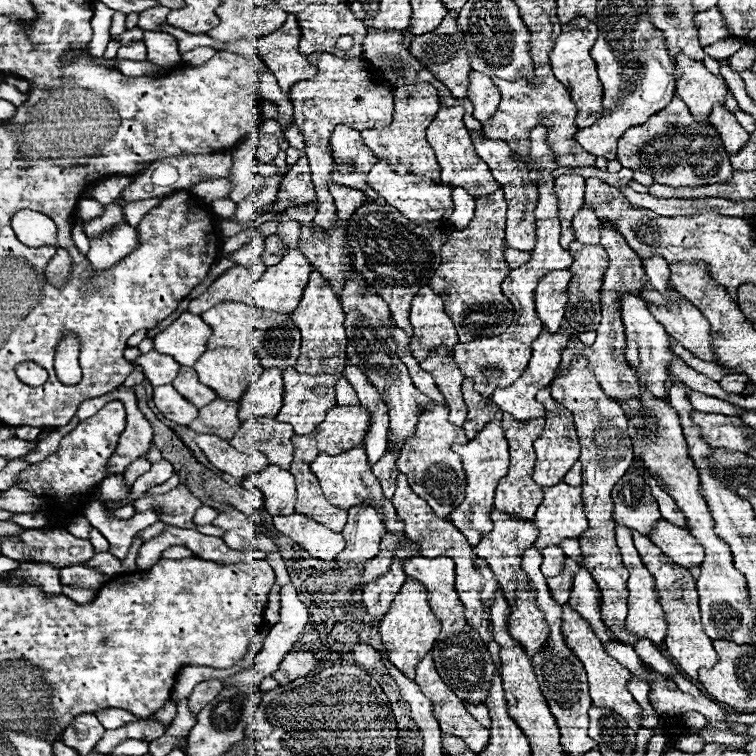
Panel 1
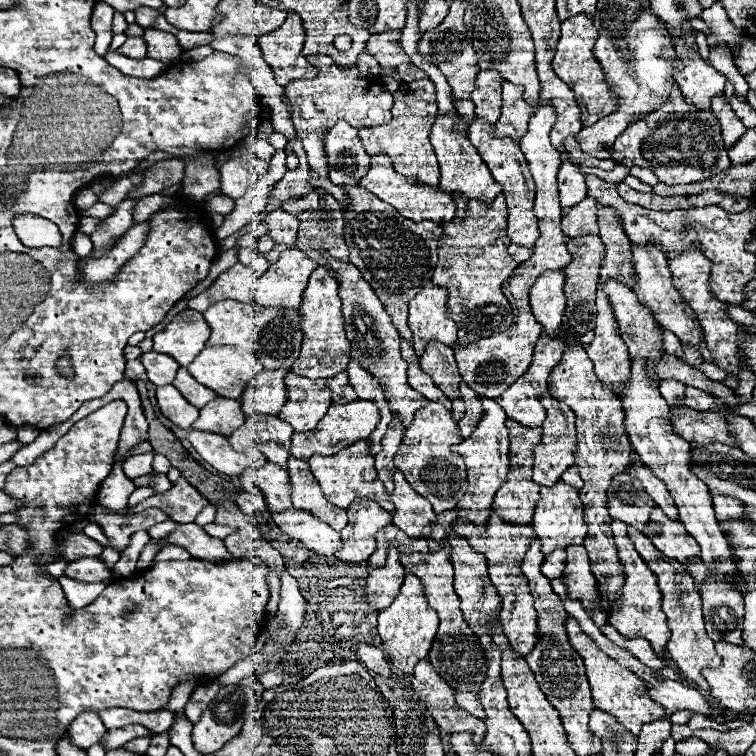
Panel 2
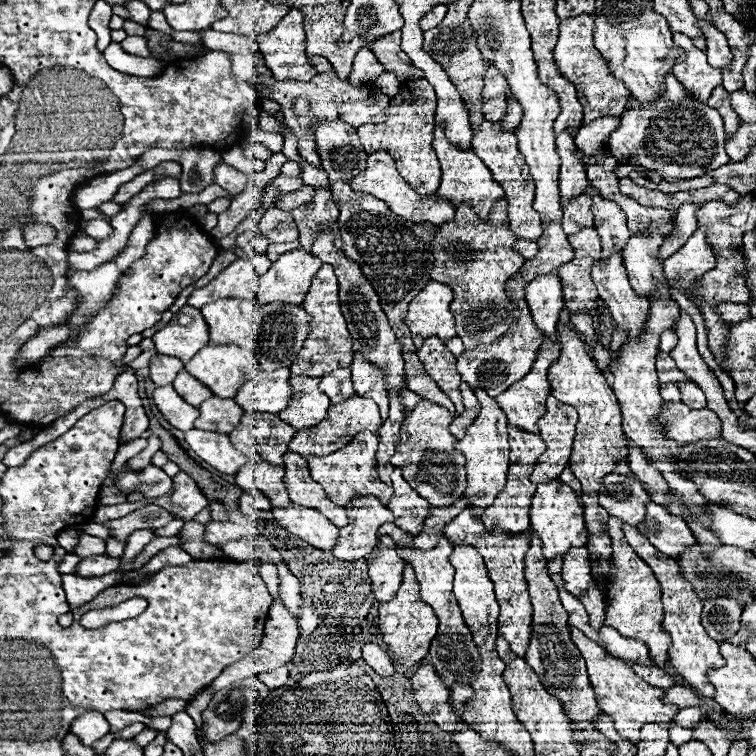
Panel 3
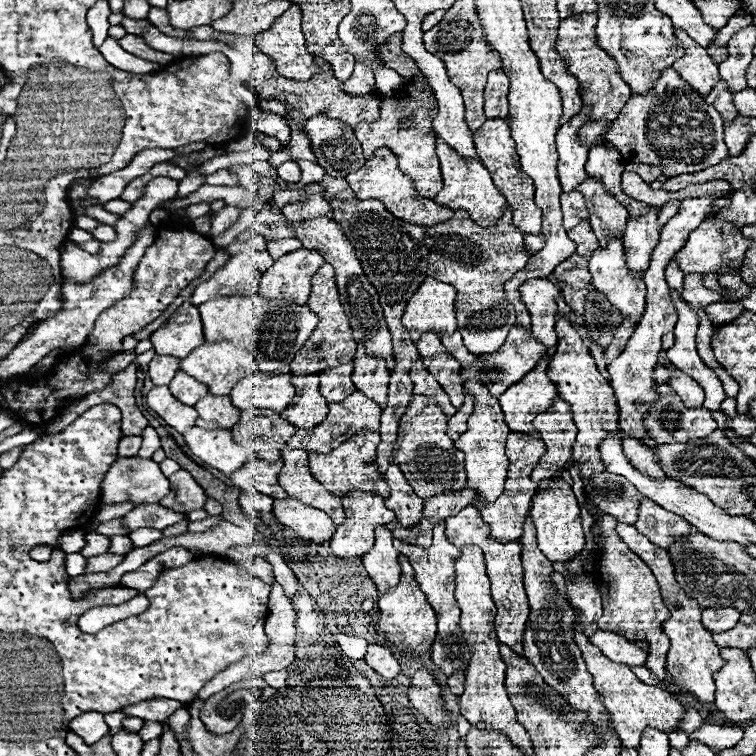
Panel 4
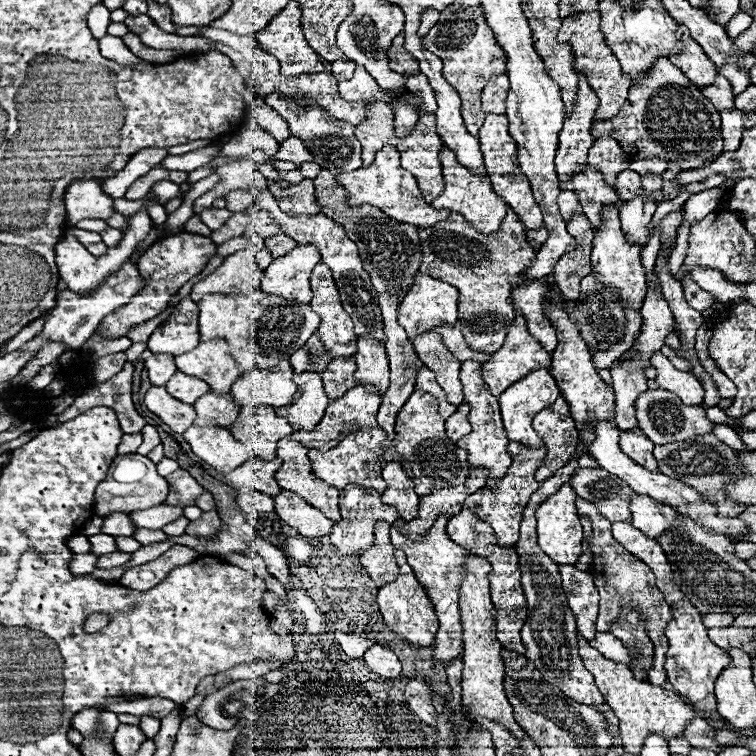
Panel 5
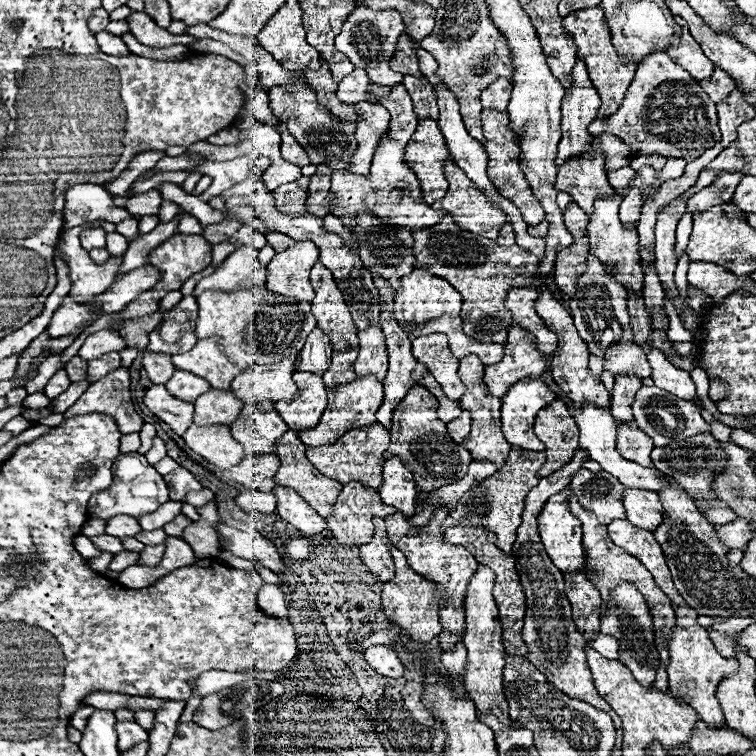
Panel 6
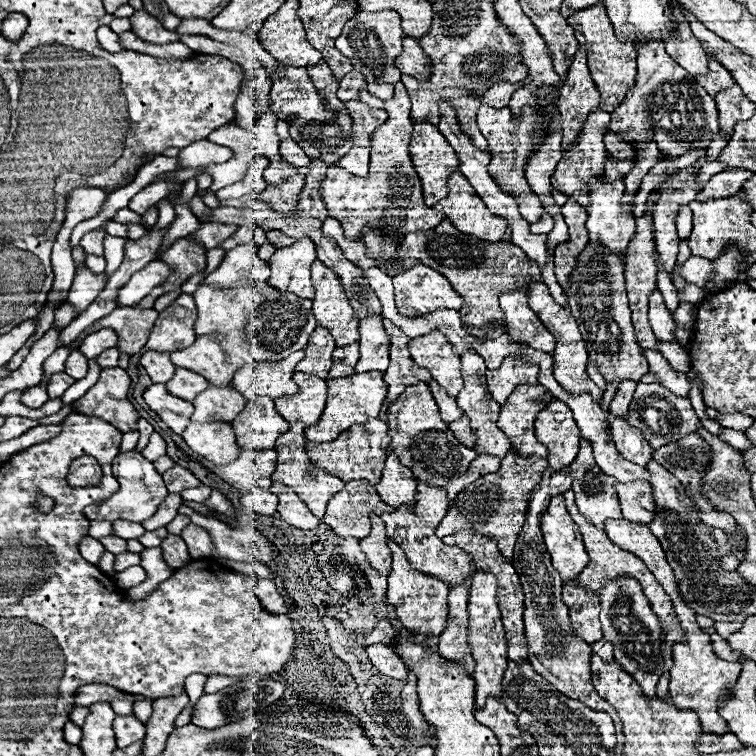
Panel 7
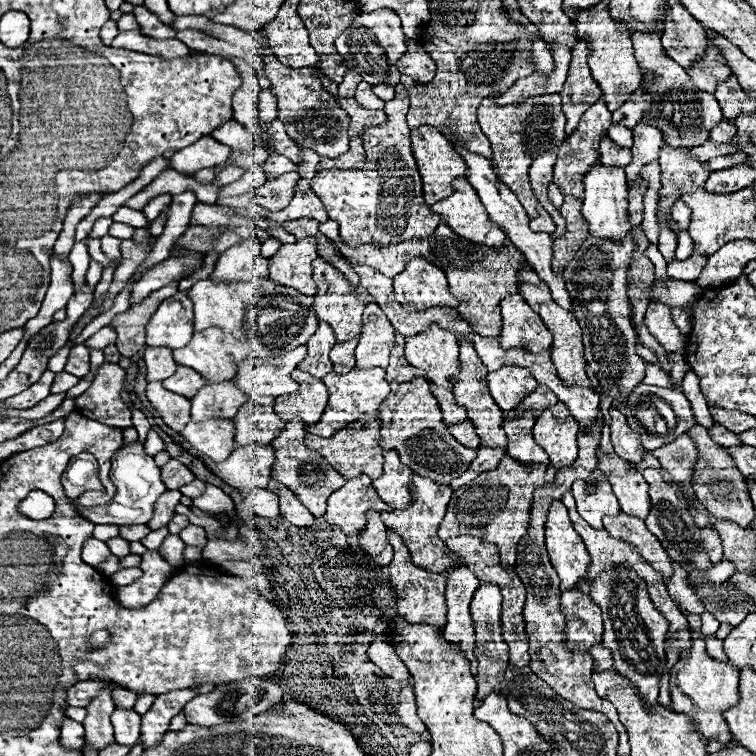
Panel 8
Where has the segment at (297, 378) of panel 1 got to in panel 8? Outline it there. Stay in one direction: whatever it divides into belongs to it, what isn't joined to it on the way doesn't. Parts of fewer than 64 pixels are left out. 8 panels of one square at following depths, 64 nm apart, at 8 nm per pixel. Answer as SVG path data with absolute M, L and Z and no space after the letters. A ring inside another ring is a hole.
M294 370L292 378L300 384L300 390L294 394L284 394L276 398L274 410L282 420L290 422L294 418L314 424L322 416L322 410L328 402L328 388L320 378L314 378L312 374L306 374L302 370Z

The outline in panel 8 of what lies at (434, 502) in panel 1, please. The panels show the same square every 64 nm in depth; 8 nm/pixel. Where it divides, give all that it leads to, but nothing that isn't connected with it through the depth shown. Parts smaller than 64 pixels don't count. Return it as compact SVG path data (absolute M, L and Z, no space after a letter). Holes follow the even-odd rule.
M414 378L412 382L400 384L400 390L396 394L388 394L380 406L380 446L384 450L396 450L400 454L400 460L410 466L414 474L432 478L432 482L438 484L450 484L452 478L458 478L468 470L470 462L476 458L476 452L456 442L448 432L446 424L442 422L438 400L432 396L428 386L428 380Z

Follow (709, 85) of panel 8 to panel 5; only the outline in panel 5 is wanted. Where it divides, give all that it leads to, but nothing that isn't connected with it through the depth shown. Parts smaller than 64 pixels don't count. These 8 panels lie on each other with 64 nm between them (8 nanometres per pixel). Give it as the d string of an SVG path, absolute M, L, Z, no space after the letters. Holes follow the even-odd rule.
M722 74L716 76L714 84L710 84L704 94L706 94L706 98L714 104L716 110L732 110L732 108L734 108L732 86L730 86L730 82L728 82Z

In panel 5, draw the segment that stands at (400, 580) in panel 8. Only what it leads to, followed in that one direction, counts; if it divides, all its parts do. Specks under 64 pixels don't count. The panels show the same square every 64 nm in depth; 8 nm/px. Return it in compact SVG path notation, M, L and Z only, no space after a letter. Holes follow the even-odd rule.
M394 550L396 562L400 566L400 574L396 578L396 582L384 586L378 590L378 606L384 618L384 626L390 628L402 642L408 642L416 648L428 648L434 642L434 636L438 632L438 618L434 612L434 606L426 594L426 590L420 586L420 582L416 580L412 568L406 562L406 554L402 550Z

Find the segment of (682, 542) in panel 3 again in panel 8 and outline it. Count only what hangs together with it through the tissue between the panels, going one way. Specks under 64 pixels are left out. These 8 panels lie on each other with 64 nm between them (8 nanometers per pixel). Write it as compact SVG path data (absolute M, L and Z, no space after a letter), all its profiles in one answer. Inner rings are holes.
M630 472L624 478L608 476L614 494L620 502L620 510L634 518L648 518L650 514L650 496L648 496L648 484L640 472Z

